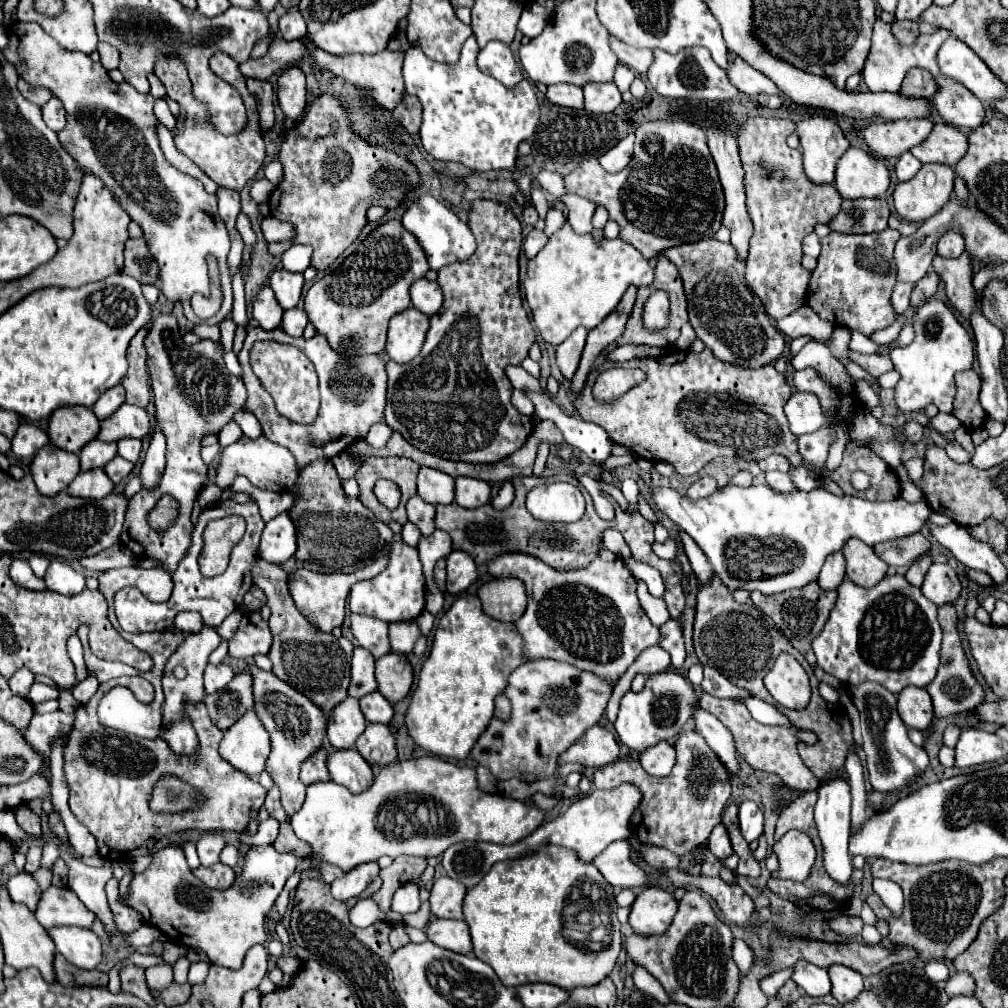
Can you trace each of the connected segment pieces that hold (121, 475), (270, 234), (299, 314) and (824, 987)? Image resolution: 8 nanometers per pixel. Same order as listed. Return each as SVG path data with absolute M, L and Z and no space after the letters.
M116 455L106 467L104 467L104 471L106 471L106 475L112 479L112 483L120 483L120 481L124 481L130 473L132 473L132 469L134 469L134 465L130 463L130 461L126 461L126 459L122 459L120 455Z
M268 217L262 221L262 233L264 233L264 239L268 243L292 239L292 227L288 227L288 223L280 223L274 217Z
M290 309L282 317L282 329L292 337L300 337L306 325L308 325L308 317L304 309Z
M798 961L794 965L794 973L792 973L792 981L804 989L808 995L812 997L822 997L830 993L830 977L826 973L826 969L820 969L808 961Z

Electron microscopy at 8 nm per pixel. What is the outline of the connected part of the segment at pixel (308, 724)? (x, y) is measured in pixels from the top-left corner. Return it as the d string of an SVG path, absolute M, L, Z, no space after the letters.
M250 667L254 677L254 699L256 699L256 713L260 715L260 721L264 723L266 731L270 733L272 741L272 751L266 761L266 771L274 779L274 783L282 791L282 807L288 815L294 815L300 811L304 797L306 797L306 787L300 783L300 765L308 757L312 757L326 741L324 729L328 725L328 715L312 703L306 695L278 679L274 673L266 673L258 667Z

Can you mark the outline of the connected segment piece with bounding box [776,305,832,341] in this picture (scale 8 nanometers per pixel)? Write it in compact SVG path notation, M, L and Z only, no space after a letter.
M802 305L798 311L794 311L792 315L778 319L776 321L776 329L788 337L802 337L802 335L810 335L812 339L824 341L830 337L832 327L828 323L824 323L810 307Z

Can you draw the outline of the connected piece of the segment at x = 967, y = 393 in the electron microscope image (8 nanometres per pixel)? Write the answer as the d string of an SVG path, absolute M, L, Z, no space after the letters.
M972 369L962 371L960 375L956 375L956 385L958 385L958 393L956 393L952 415L958 417L960 423L970 431L984 427L986 413L978 403L978 391L982 385L980 375Z

